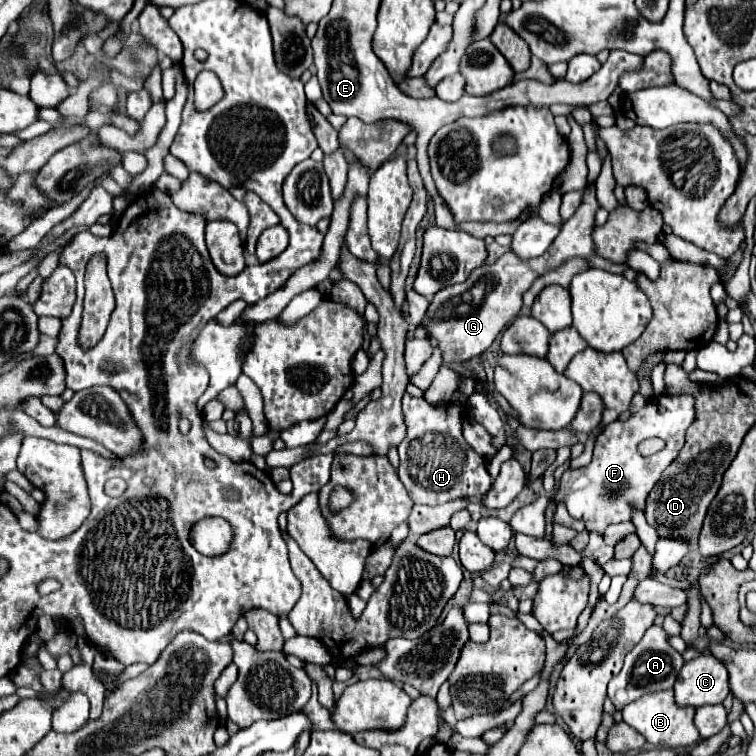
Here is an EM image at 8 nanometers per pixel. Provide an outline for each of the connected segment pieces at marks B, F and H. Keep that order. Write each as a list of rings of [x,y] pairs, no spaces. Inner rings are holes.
[[[654,692],[654,694],[644,694],[642,698],[630,702],[622,710],[624,722],[632,728],[636,728],[652,746],[658,748],[690,748],[696,746],[700,740],[700,734],[694,726],[694,708],[678,708],[674,704],[674,692]]]
[[[688,394],[682,396],[658,396],[658,398],[650,398],[648,404],[638,410],[636,414],[632,414],[626,422],[612,422],[606,426],[606,430],[596,438],[596,446],[594,446],[594,458],[588,466],[584,468],[576,468],[576,470],[566,470],[564,476],[560,478],[558,484],[558,492],[556,492],[556,502],[566,502],[570,516],[574,518],[582,518],[588,530],[598,530],[604,532],[604,528],[608,524],[616,524],[616,522],[626,522],[630,520],[630,506],[628,504],[636,504],[636,508],[644,510],[644,502],[646,502],[646,494],[652,490],[654,482],[658,482],[662,470],[666,466],[670,466],[670,462],[678,456],[680,448],[684,446],[684,432],[690,426],[690,422],[694,420],[694,398]],[[650,436],[658,436],[666,440],[666,448],[654,456],[640,456],[638,454],[638,444],[644,438]]]
[[[408,392],[402,398],[402,412],[408,426],[404,442],[398,446],[400,468],[398,476],[414,504],[444,504],[456,498],[482,498],[492,488],[492,478],[486,470],[486,460],[478,456],[462,438],[460,404],[428,404],[424,398],[414,398]]]

